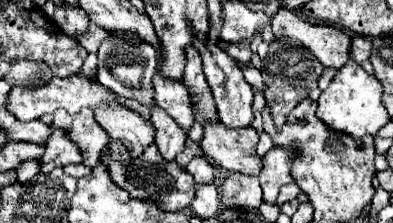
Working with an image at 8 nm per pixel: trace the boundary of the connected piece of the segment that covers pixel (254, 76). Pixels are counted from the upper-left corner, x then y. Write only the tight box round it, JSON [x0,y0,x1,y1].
[242,64,264,92]

